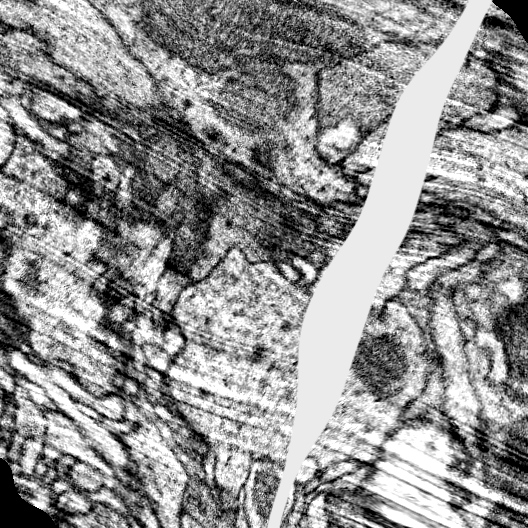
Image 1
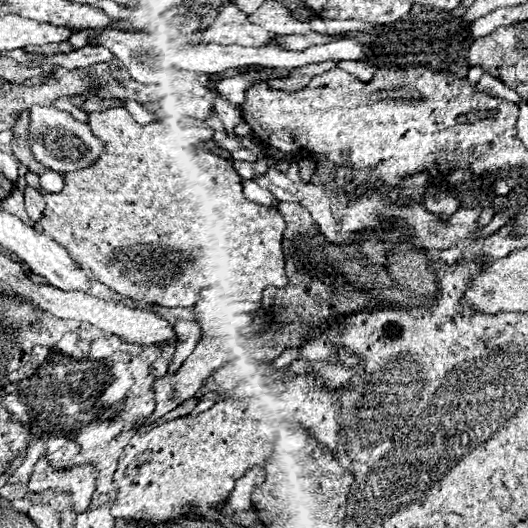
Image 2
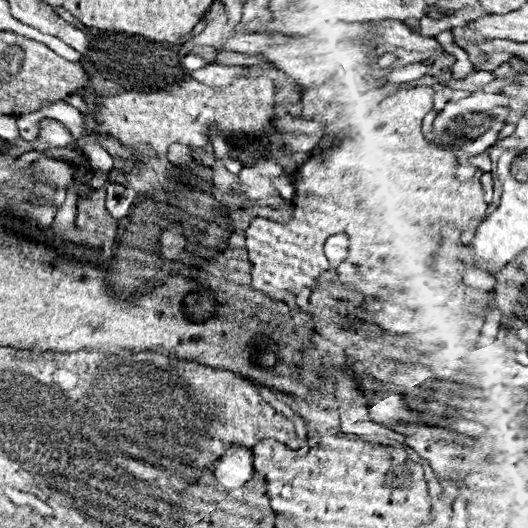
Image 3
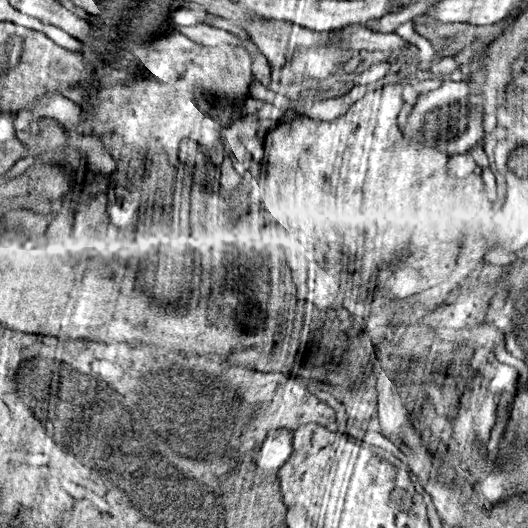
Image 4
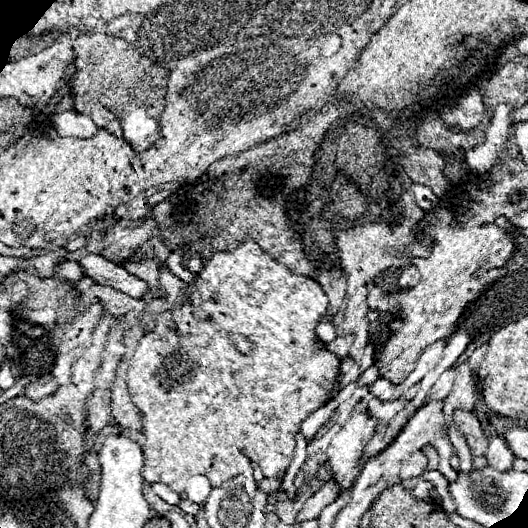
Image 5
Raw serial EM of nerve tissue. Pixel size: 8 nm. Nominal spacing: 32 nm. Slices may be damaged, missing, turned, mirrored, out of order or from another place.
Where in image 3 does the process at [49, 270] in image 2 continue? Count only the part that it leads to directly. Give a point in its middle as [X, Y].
[527, 209]

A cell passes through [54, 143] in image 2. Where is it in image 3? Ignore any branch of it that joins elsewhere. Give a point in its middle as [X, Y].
[474, 124]

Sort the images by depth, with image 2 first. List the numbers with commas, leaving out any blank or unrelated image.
2, 1, 5, 4, 3

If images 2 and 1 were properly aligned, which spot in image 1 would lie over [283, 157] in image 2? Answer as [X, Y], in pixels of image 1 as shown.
[125, 334]

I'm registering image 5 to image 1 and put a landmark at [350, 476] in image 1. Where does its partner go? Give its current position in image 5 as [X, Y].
[154, 497]

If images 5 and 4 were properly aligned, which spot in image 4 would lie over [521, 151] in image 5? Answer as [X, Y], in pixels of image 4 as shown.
[15, 159]

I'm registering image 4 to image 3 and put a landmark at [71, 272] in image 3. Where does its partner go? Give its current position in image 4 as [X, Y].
[97, 268]

